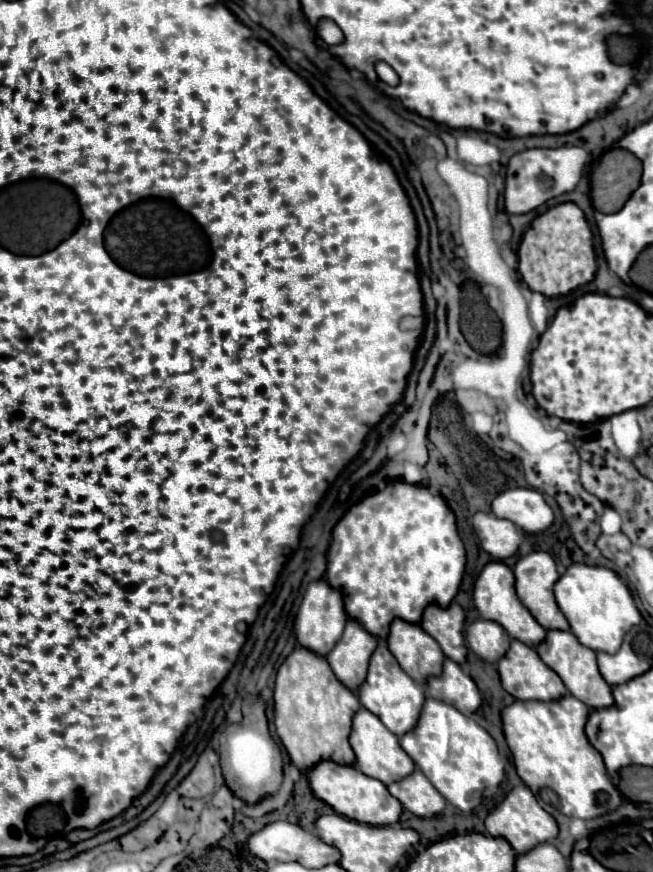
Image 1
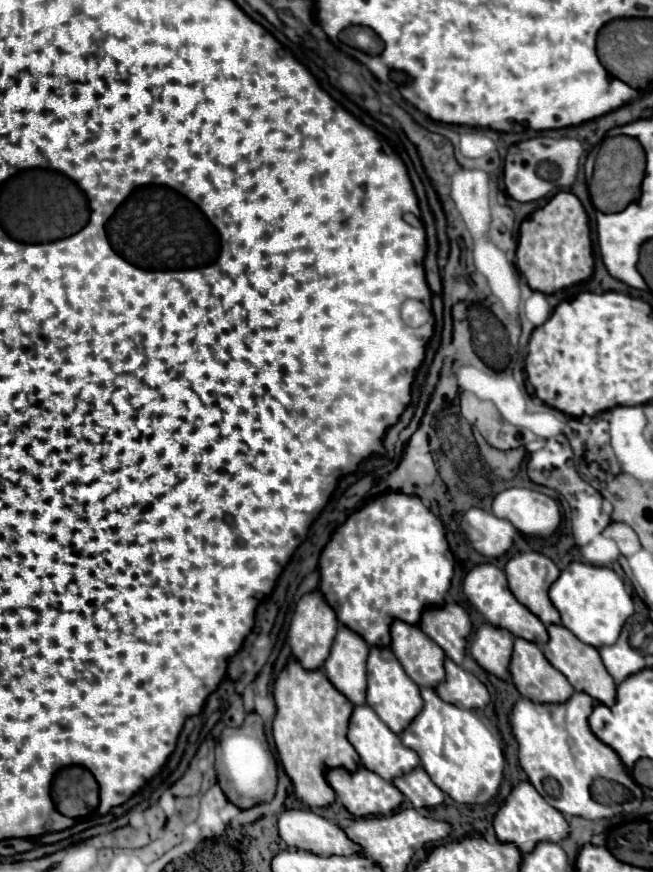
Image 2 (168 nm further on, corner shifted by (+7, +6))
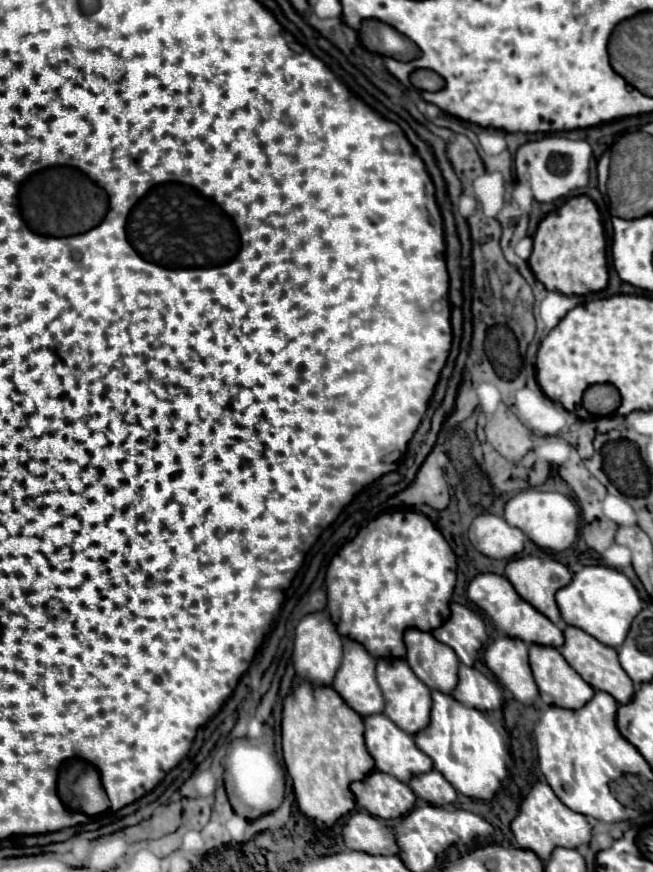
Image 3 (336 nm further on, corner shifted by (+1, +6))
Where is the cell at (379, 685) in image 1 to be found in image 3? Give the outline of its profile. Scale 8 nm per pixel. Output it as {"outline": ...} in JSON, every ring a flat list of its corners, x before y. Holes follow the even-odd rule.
{"outline":[[382,657,376,661,376,679,378,685,384,693,384,713,406,733,414,735,420,729,424,729,430,721,430,689,410,671,408,663,404,659,396,659,396,657]]}

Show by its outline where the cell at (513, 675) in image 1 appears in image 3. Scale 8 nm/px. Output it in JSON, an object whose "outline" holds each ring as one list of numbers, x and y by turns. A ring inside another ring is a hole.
{"outline":[[530,645,528,659,530,659,530,667,534,673,534,681,538,685,542,703,558,705,564,709,578,709,578,707,584,707,586,701,592,699,594,689,566,663,566,659,558,653,558,649,544,647,544,645]]}

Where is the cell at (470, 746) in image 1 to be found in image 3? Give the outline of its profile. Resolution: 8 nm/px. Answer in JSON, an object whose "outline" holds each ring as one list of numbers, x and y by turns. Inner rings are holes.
{"outline":[[432,691,430,723,414,735,414,743,434,761,434,769,438,769,446,781,466,797,490,801,508,775,504,761,508,749,502,735,482,711,458,703,452,695]]}

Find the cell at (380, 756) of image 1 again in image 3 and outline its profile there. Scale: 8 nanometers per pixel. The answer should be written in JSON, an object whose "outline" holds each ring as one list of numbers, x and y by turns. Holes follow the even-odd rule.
{"outline":[[374,713,374,715,364,717,364,727,366,727,366,731,364,731,366,747,368,747,368,753,372,755,378,771,388,773,402,783,410,781,412,777,416,777,420,773,432,771,432,759,426,753,422,753,416,747,414,739,408,733,404,733,400,727,396,727,384,713]]}

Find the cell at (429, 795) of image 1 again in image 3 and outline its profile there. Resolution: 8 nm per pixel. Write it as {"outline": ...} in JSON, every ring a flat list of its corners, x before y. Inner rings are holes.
{"outline":[[432,769,428,773,422,773,422,775,416,775,414,779,410,779,408,787,414,791,414,795,428,801,430,805,442,807,442,805,448,805,448,803,456,801,454,787,436,769]]}

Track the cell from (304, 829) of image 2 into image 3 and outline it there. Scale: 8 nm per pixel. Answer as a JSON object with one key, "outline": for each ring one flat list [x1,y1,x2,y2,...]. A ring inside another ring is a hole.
{"outline":[[354,813,342,825,342,841,346,849,364,851,368,855,396,855,398,845,390,827,368,813]]}

